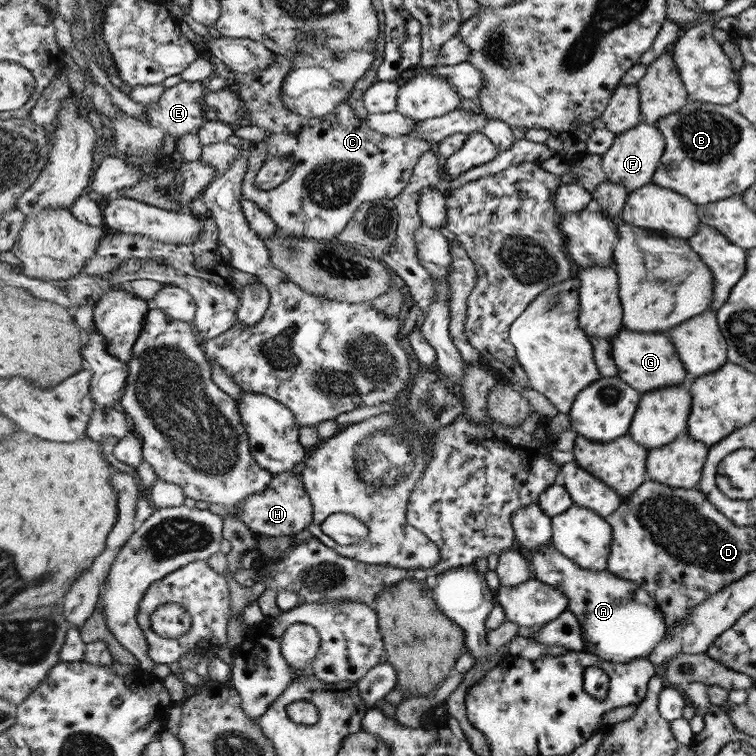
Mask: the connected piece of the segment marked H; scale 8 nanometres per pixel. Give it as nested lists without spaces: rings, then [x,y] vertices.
[[[286,471],[278,473],[262,492],[249,496],[235,508],[236,518],[244,522],[256,538],[260,536],[291,536],[304,530],[314,518],[311,498],[303,485],[300,472]]]

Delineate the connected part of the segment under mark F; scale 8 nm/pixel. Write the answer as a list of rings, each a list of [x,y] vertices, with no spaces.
[[[640,122],[634,128],[621,132],[612,146],[601,155],[601,163],[609,181],[625,186],[629,192],[654,182],[656,167],[666,150],[665,136],[657,126]]]

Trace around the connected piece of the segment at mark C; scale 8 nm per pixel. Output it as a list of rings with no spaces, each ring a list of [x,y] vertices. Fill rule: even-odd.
[[[272,53],[273,62],[266,70],[259,70],[258,72],[247,72],[246,74],[240,74],[242,78],[238,80],[238,83],[234,85],[235,92],[238,93],[239,97],[245,102],[245,107],[247,108],[247,118],[246,124],[250,124],[252,126],[259,126],[263,129],[266,129],[269,132],[269,136],[264,140],[259,140],[254,144],[254,151],[249,156],[247,162],[247,174],[244,175],[243,182],[242,182],[242,195],[243,199],[255,201],[257,205],[264,212],[268,213],[268,216],[271,216],[271,219],[275,221],[278,226],[278,236],[293,236],[295,238],[301,239],[325,239],[326,241],[330,240],[337,240],[340,237],[340,232],[343,230],[344,227],[354,218],[354,214],[356,210],[358,210],[359,206],[362,203],[367,203],[370,201],[375,201],[378,199],[393,199],[395,196],[400,195],[404,187],[411,180],[412,171],[415,168],[415,164],[419,162],[420,155],[430,151],[431,143],[427,140],[422,140],[421,138],[416,138],[411,134],[408,135],[386,135],[384,133],[376,132],[371,125],[367,124],[366,119],[362,119],[355,115],[355,112],[352,112],[351,104],[347,101],[347,99],[343,100],[331,112],[331,114],[321,116],[320,118],[308,118],[306,116],[300,116],[298,113],[291,112],[288,108],[286,108],[282,100],[280,99],[281,95],[281,88],[283,86],[283,81],[285,80],[286,76],[290,74],[292,70],[294,70],[294,64],[292,64],[291,58],[295,56],[296,53],[290,53],[290,56],[284,55],[276,55],[276,53]],[[274,155],[280,155],[281,157],[287,158],[292,164],[295,166],[294,170],[292,170],[291,175],[282,183],[280,186],[277,186],[275,189],[260,189],[255,184],[255,178],[258,175],[260,167],[263,166],[264,163],[267,162],[268,157],[273,157]]]

